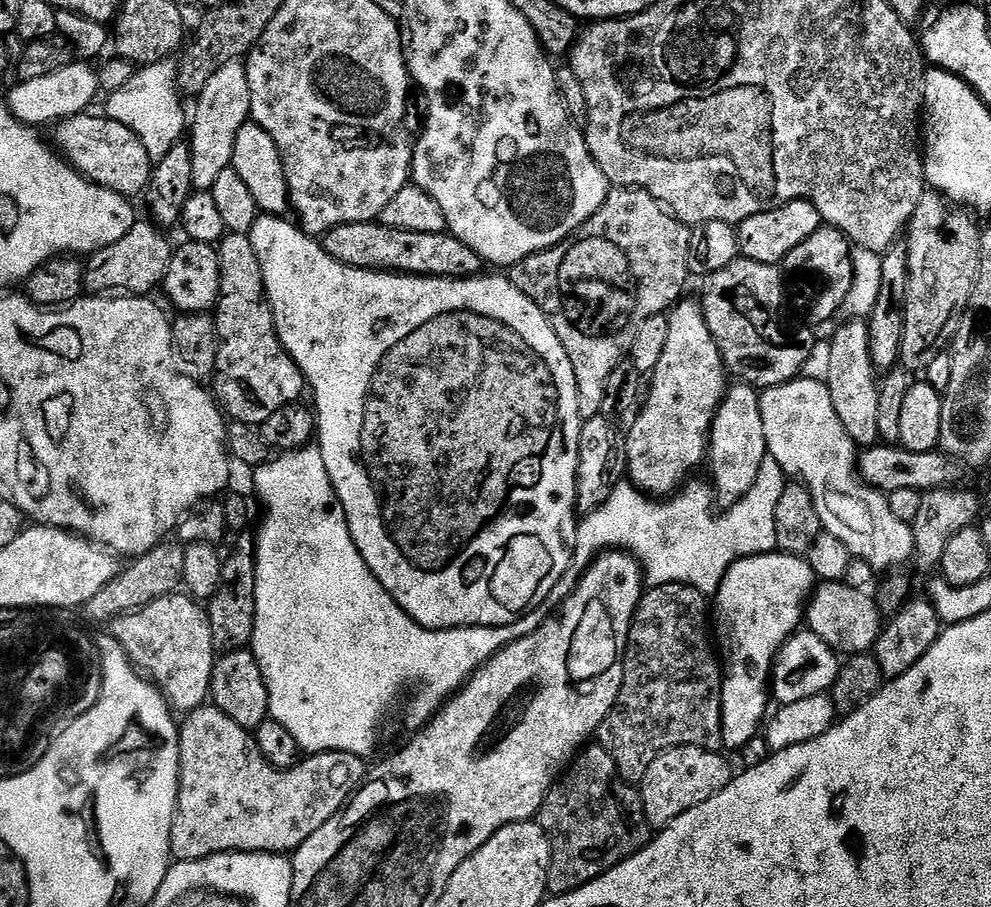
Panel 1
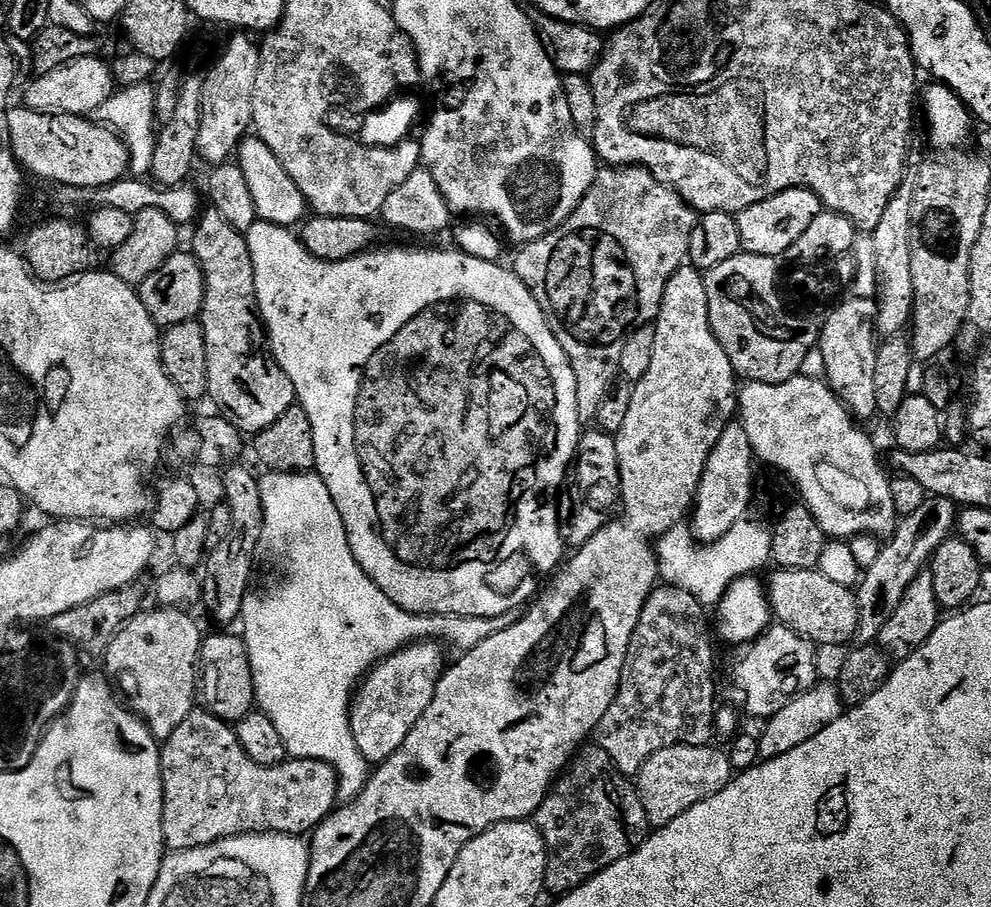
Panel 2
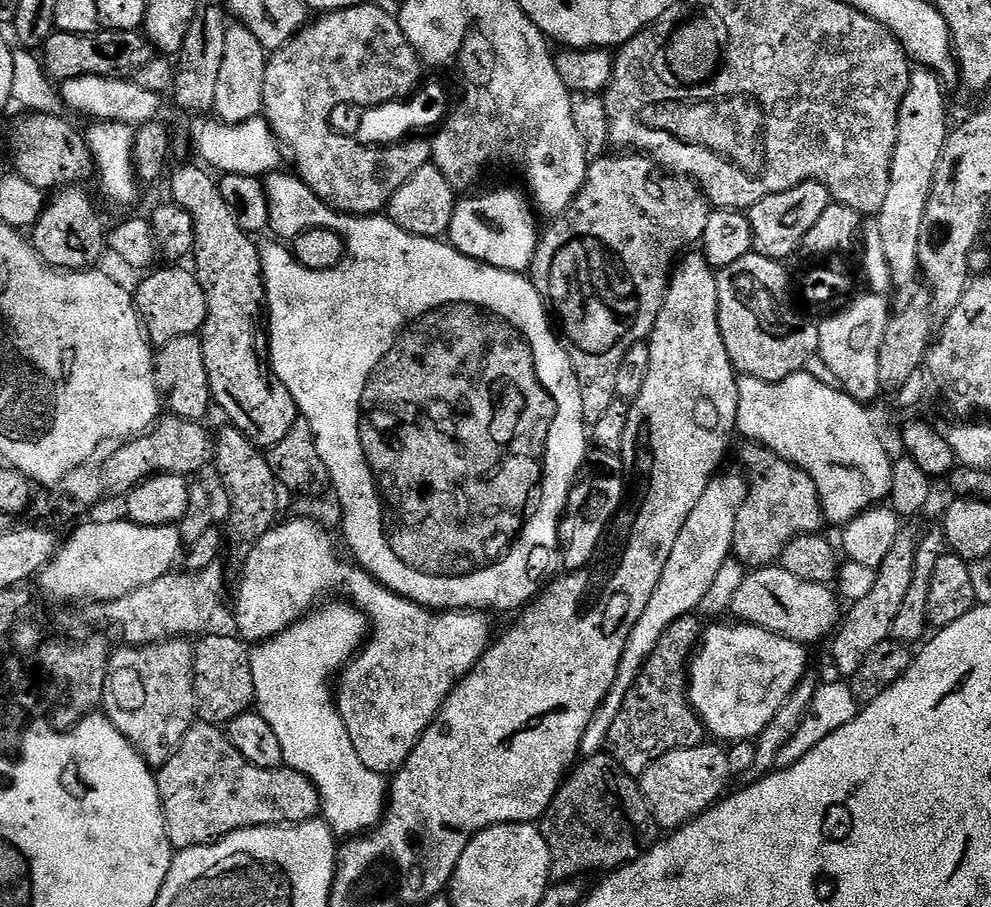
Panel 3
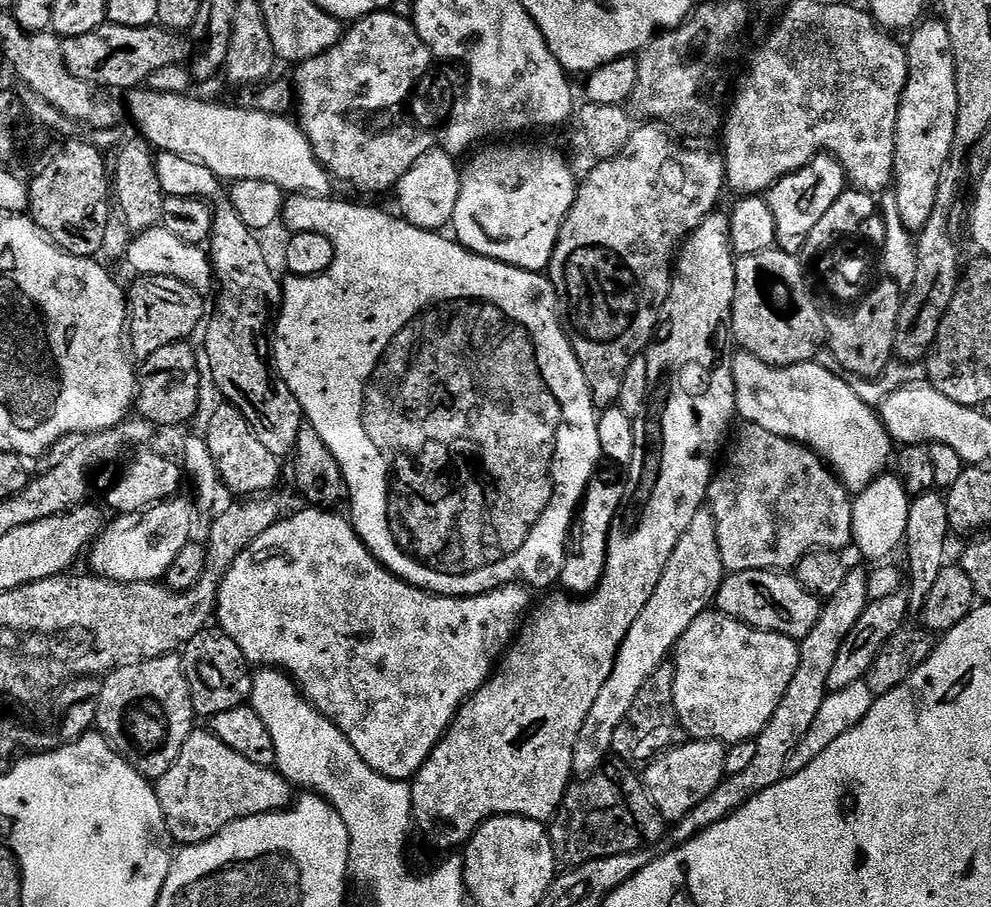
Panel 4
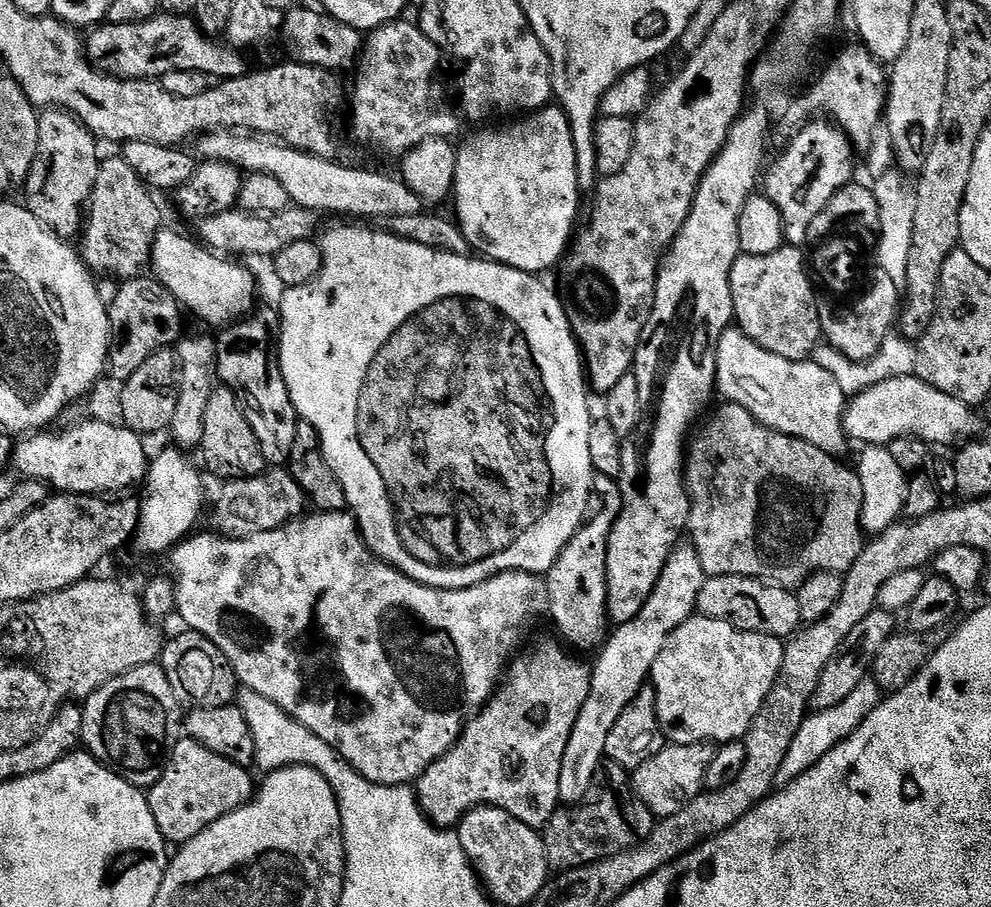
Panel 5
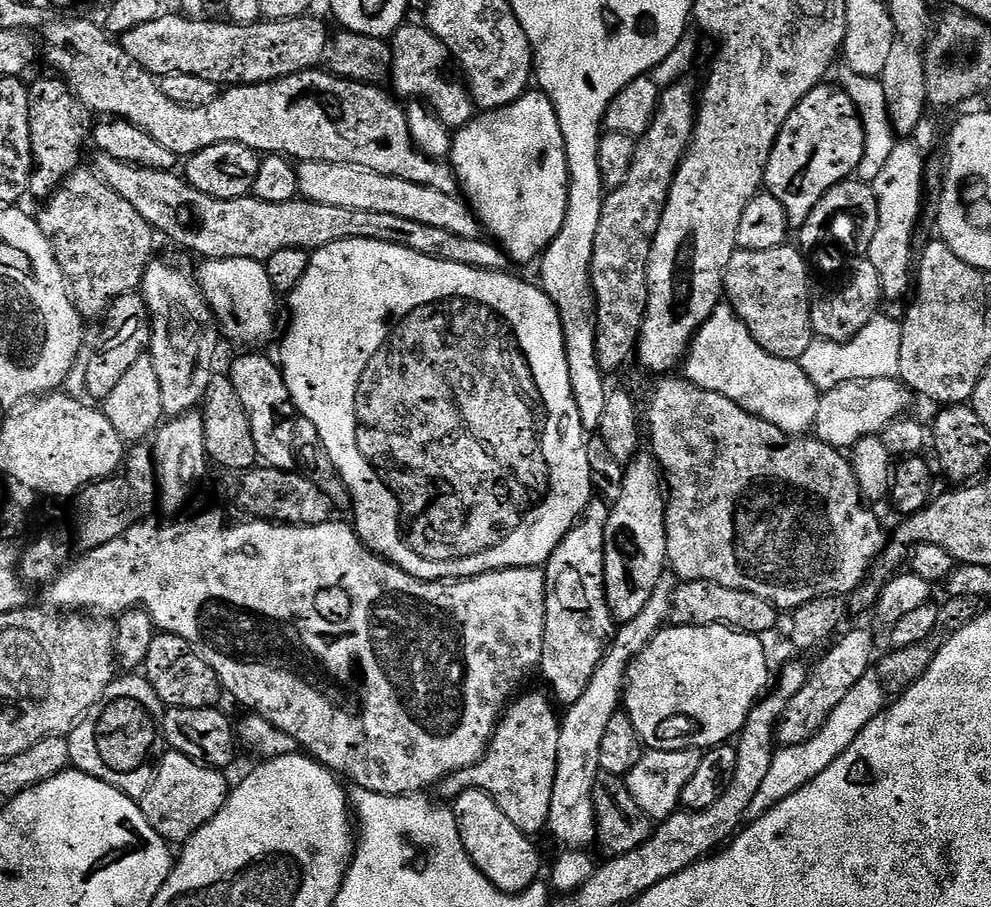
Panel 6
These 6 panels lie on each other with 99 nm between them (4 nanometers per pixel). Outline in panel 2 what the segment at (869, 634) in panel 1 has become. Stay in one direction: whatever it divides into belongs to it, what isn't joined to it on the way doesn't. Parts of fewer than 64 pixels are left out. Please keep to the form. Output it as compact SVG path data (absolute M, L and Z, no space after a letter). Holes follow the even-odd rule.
M807 568L806 570L776 570L766 584L768 590L768 603L772 605L772 615L783 627L797 632L805 640L812 641L817 646L823 644L844 644L855 637L860 622L860 607L856 601L856 592L846 586L838 586L838 582L826 578L818 570Z

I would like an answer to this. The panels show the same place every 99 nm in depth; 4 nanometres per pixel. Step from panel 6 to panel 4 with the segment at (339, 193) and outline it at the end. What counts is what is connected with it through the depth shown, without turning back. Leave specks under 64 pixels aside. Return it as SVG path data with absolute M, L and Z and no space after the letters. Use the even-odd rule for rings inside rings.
M132 90L127 93L128 112L134 123L140 127L139 135L153 149L160 152L178 154L206 166L221 181L257 180L274 182L285 194L303 194L305 196L333 195L334 181L326 169L316 160L312 148L303 132L295 123L292 124L284 114L266 114L256 108L227 108L224 104L211 104L208 100L195 100L192 94L162 94L151 90Z

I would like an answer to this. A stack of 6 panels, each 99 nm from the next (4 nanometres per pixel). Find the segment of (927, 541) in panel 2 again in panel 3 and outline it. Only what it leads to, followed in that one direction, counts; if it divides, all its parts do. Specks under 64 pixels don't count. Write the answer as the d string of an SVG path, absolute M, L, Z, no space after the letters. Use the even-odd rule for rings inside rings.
M906 530L901 531L889 553L886 554L878 568L874 586L870 589L870 594L866 598L855 601L852 608L843 613L842 623L838 631L831 637L832 660L836 663L836 668L841 672L841 677L851 678L854 670L862 666L862 658L878 646L878 642L889 639L892 635L894 618L898 618L898 609L902 606L902 601L906 598L906 590L910 590L910 578L914 576L914 554L918 540L911 536Z

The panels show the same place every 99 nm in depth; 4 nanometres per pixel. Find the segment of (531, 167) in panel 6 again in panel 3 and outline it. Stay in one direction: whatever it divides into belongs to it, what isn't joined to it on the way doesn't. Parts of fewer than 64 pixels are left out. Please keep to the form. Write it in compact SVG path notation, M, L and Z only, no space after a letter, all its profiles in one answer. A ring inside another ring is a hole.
M500 188L497 192L484 192L481 196L468 196L465 200L464 197L457 199L446 233L452 247L483 264L507 272L527 273L536 256L537 217L529 197L520 192L512 188Z

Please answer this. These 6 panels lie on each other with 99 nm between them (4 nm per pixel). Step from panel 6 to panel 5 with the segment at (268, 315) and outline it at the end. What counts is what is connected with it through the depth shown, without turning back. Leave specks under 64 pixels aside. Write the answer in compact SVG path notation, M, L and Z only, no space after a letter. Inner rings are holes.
M159 232L152 247L151 275L170 290L185 309L197 312L210 324L227 326L245 319L256 304L256 280L251 270L193 240L180 232Z

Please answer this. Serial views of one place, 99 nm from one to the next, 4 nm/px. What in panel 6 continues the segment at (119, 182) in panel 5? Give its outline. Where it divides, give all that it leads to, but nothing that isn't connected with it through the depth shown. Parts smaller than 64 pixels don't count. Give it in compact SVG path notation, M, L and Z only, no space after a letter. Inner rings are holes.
M81 166L64 180L43 205L40 229L52 243L81 316L103 317L119 296L135 293L143 285L144 269L153 259L154 230L91 167Z

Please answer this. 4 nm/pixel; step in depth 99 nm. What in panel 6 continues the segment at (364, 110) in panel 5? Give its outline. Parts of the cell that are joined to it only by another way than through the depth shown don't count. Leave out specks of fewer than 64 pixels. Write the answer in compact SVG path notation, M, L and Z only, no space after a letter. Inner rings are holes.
M413 22L405 23L404 27L396 32L391 41L392 70L390 73L390 84L395 95L400 98L404 96L417 96L420 100L429 100L435 115L449 129L459 130L467 128L478 112L478 105L472 99L471 91L463 83L455 84L452 80L444 77L444 67L450 60L450 51L426 26L420 28Z

